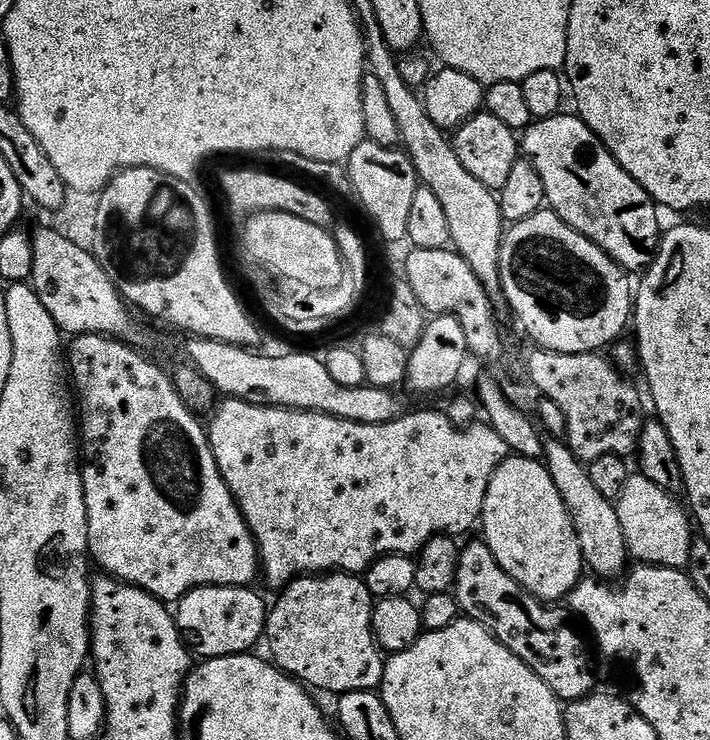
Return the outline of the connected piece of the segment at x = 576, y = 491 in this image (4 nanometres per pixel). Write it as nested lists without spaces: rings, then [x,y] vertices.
[[[548,438],[543,443],[542,463],[554,486],[558,486],[558,494],[562,494],[562,502],[570,514],[570,522],[574,522],[574,534],[578,534],[578,546],[582,550],[585,569],[601,582],[619,581],[629,567],[630,557],[622,534],[622,524],[618,522],[615,503],[597,490],[590,480],[587,467],[571,452],[563,439]]]

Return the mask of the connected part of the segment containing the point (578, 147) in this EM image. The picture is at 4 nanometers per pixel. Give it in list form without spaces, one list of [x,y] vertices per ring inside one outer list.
[[[557,114],[549,120],[535,121],[522,132],[522,152],[542,182],[547,207],[556,213],[559,220],[596,244],[613,263],[620,265],[625,273],[643,273],[652,263],[652,257],[656,255],[656,250],[660,246],[662,227],[660,228],[659,214],[661,213],[646,192],[604,149],[603,144],[585,126],[579,115],[564,115]]]

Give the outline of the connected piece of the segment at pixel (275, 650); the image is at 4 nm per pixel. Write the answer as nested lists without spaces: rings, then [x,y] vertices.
[[[335,571],[331,574],[305,574],[288,583],[288,587],[268,610],[266,645],[272,651],[271,663],[293,680],[320,692],[371,692],[379,689],[385,657],[372,635],[374,597],[359,575]]]

